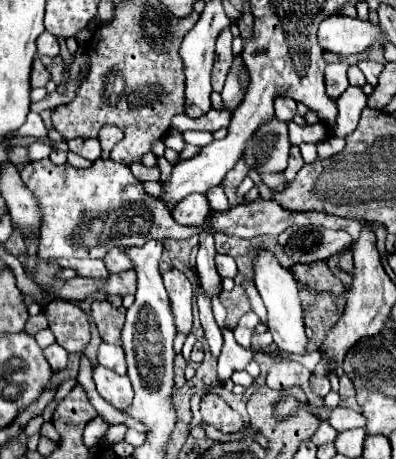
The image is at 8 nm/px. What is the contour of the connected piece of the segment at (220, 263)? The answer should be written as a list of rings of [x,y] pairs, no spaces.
[[[219,254],[219,256],[215,258],[215,262],[217,262],[217,270],[219,270],[219,274],[221,274],[223,278],[235,278],[235,274],[237,274],[237,264],[235,264],[235,260],[233,260],[231,256]]]

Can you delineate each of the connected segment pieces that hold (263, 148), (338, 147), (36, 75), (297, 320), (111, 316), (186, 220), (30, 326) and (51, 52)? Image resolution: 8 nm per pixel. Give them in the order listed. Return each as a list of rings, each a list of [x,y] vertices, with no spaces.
[[[275,118],[257,130],[257,136],[249,140],[245,158],[257,174],[263,172],[283,172],[289,158],[289,136],[287,124]]]
[[[331,136],[330,138],[316,144],[319,158],[330,158],[343,150],[345,146],[345,138],[337,138]]]
[[[39,58],[33,60],[33,68],[31,68],[31,88],[39,88],[45,86],[49,82],[49,72],[47,68],[41,64]]]
[[[259,252],[255,256],[255,286],[265,302],[267,316],[269,316],[269,332],[273,334],[273,342],[279,346],[279,350],[295,354],[295,356],[305,356],[305,346],[307,346],[307,336],[305,336],[305,326],[303,326],[303,308],[299,302],[297,286],[293,276],[275,260],[273,254],[269,252]]]
[[[107,300],[93,302],[91,316],[103,341],[122,345],[121,328],[125,322],[125,308],[113,308]]]
[[[189,194],[189,196],[185,196],[185,200],[181,200],[181,204],[177,204],[171,214],[183,226],[201,224],[201,220],[205,220],[205,216],[209,214],[209,204],[207,204],[205,194]]]
[[[43,312],[37,314],[37,316],[31,316],[25,324],[25,332],[29,332],[29,334],[37,334],[43,328],[47,328],[47,318],[45,318]]]
[[[43,32],[39,38],[37,38],[37,54],[39,56],[51,56],[55,58],[59,54],[59,42],[53,34],[49,32]]]

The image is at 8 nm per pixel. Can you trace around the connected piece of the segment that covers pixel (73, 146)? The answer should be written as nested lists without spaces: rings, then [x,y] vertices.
[[[73,138],[73,140],[67,140],[69,144],[69,150],[95,162],[101,158],[101,148],[99,148],[99,140],[85,140],[85,138]]]

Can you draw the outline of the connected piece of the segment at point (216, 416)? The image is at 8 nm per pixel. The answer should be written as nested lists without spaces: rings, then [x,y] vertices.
[[[205,394],[201,398],[201,404],[199,404],[199,410],[201,410],[201,422],[191,428],[191,436],[197,438],[197,440],[203,440],[207,438],[205,436],[205,424],[209,426],[215,426],[217,430],[225,432],[225,434],[231,434],[231,432],[239,432],[243,426],[245,426],[245,420],[233,412],[225,400],[221,400],[219,396],[215,394]]]

